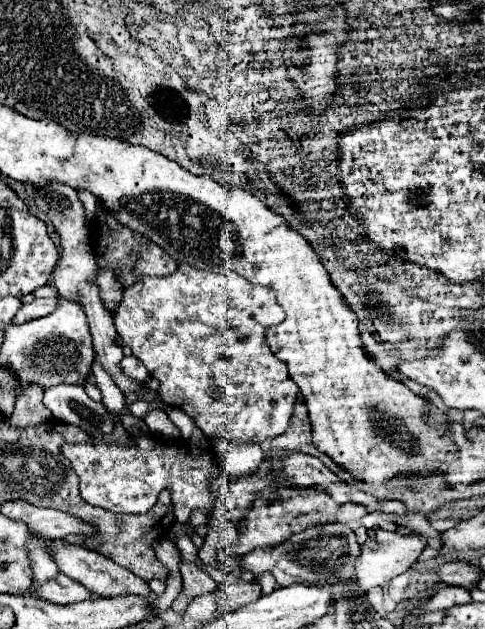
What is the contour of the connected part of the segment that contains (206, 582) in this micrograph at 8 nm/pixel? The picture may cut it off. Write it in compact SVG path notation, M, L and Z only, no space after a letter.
M181 557L181 577L183 577L181 595L179 595L179 597L173 601L173 605L171 605L171 609L173 609L175 613L185 613L187 605L189 605L195 597L199 597L199 595L203 595L203 593L211 593L211 591L215 591L215 587L217 587L217 583L215 583L201 567L185 561L183 557Z

